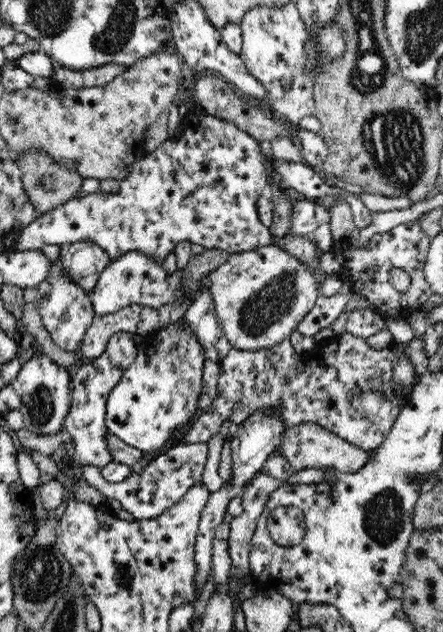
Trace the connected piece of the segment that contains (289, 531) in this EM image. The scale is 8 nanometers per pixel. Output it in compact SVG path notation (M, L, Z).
M294 505L271 508L267 516L267 529L280 546L296 546L304 538L307 529L304 513Z

